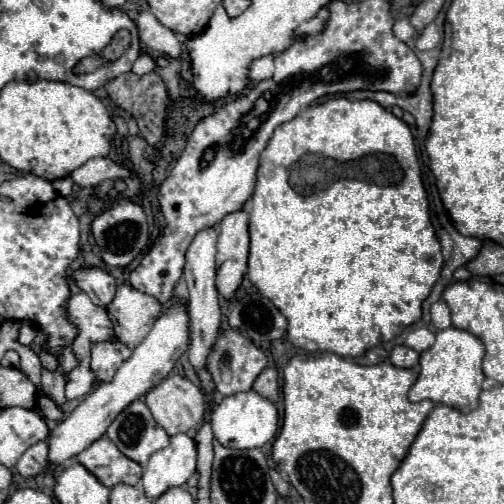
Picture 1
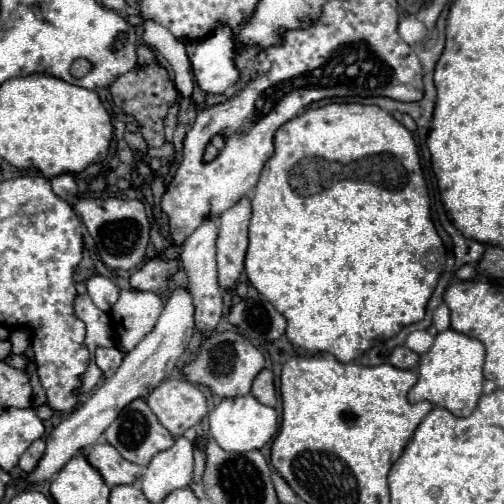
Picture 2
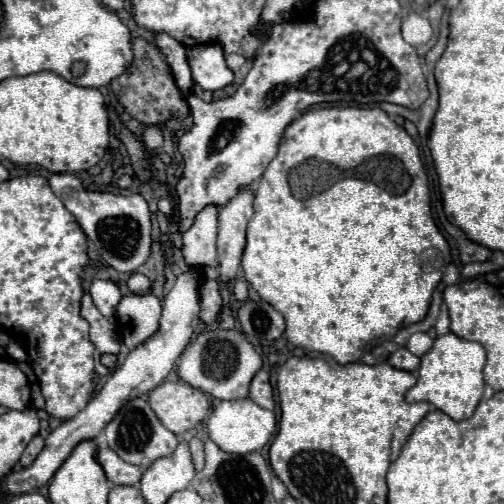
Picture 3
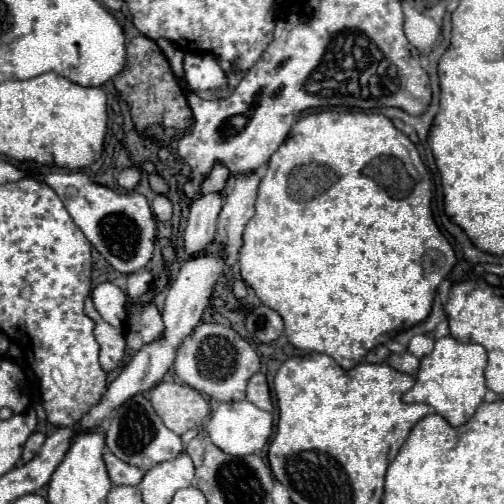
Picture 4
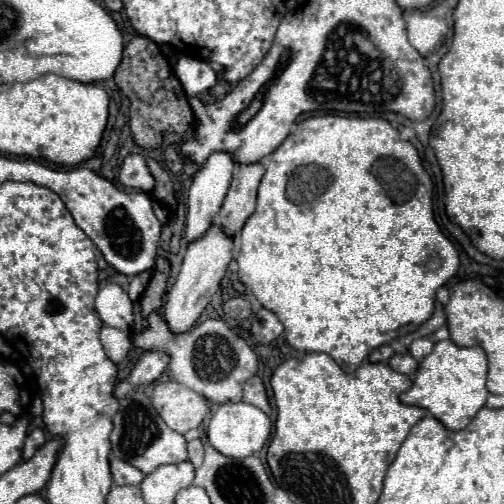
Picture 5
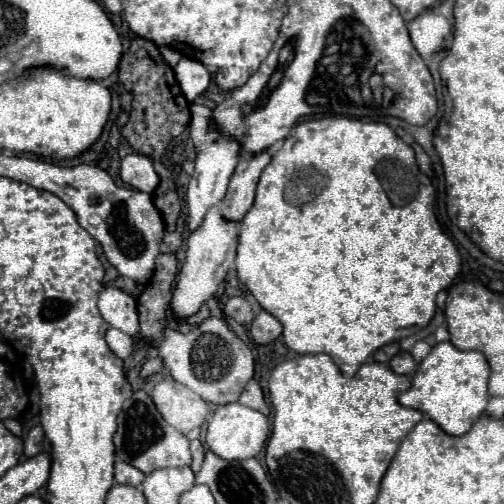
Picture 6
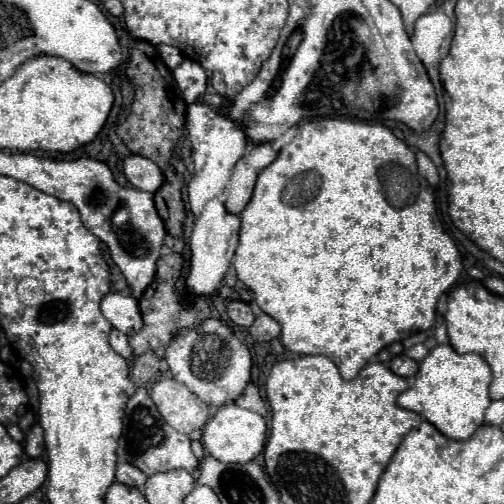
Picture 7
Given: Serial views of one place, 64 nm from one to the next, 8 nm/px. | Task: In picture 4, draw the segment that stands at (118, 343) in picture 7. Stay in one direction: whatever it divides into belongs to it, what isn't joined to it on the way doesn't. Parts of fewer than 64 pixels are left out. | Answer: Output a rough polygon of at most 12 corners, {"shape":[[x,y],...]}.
{"shape":[[86,300],[86,314],[96,322],[100,364],[112,372],[124,356],[122,330],[110,326]]}

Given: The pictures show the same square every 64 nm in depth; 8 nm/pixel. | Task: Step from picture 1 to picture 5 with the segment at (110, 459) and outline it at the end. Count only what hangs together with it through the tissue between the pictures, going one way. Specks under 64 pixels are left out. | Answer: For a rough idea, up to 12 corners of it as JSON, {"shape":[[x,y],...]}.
{"shape":[[112,458],[116,484],[138,486],[144,474],[124,460]]}

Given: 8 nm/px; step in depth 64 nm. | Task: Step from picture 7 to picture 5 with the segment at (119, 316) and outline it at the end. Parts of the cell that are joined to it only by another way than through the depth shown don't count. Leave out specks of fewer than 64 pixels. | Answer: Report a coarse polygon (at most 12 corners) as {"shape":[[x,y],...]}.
{"shape":[[118,284],[96,294],[106,326],[132,332],[132,300]]}

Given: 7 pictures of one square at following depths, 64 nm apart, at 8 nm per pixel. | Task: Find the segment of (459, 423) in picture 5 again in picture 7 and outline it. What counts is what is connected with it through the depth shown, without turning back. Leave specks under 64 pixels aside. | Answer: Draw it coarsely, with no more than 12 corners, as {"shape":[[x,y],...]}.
{"shape":[[438,344],[398,404],[444,436],[484,424],[490,366]]}

